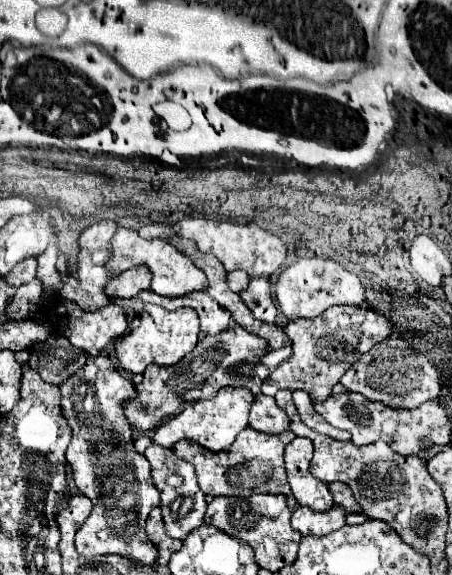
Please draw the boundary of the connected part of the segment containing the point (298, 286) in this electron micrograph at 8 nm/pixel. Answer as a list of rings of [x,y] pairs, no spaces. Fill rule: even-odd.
[[[321,257],[299,259],[297,263],[283,269],[275,283],[275,295],[283,315],[291,321],[301,317],[317,317],[327,307],[333,307],[333,305],[363,305],[365,303],[365,287],[361,279],[355,273],[343,269],[337,261],[321,259]]]

